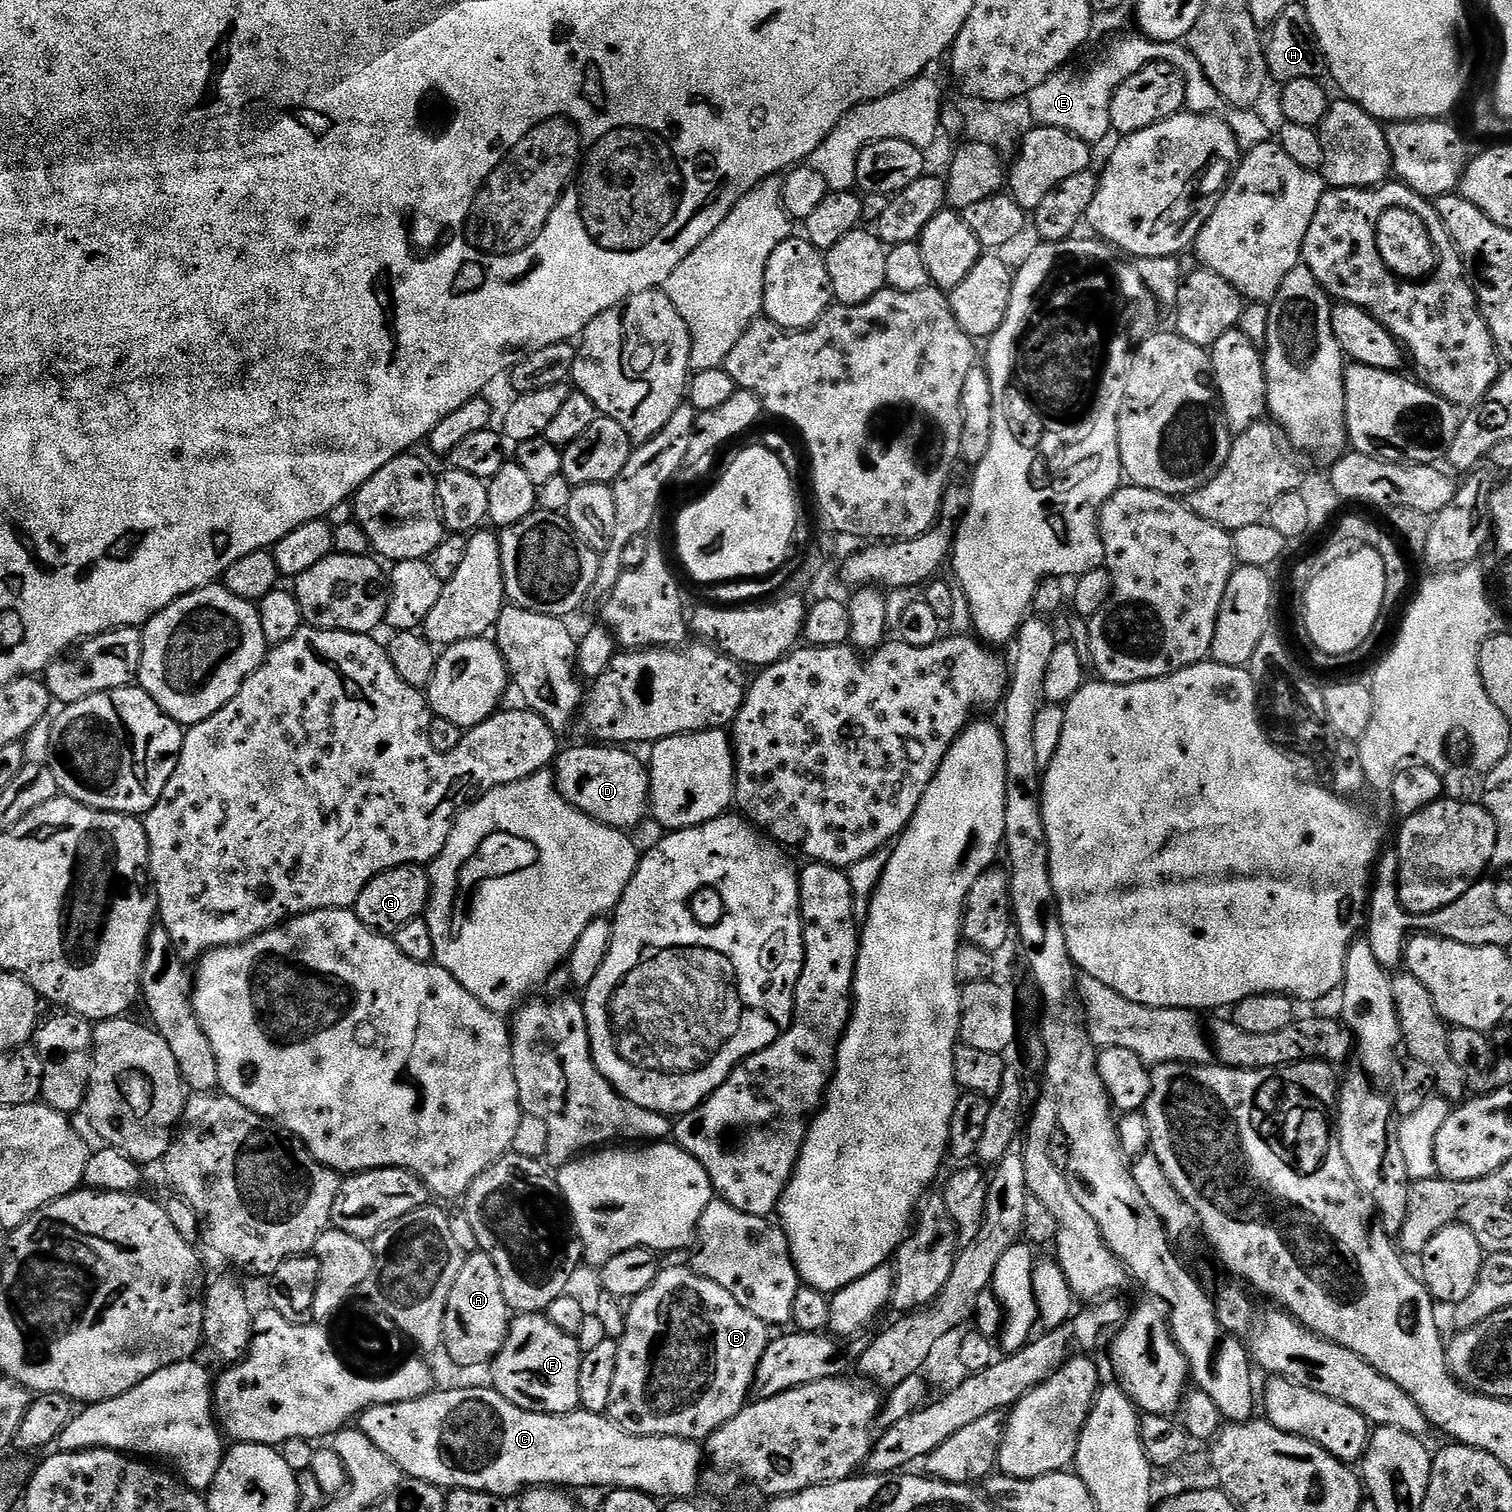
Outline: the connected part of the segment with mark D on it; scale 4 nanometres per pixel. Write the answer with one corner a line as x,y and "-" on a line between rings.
587,742
581,748
568,748
554,761
556,789
570,806
611,828
631,830
649,815
650,782
648,768
624,746
597,746

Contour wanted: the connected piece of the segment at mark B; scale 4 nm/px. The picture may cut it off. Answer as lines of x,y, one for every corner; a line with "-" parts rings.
691,1267
680,1269
663,1269
654,1278
654,1282
642,1294
633,1297
633,1305
626,1315
626,1330
624,1337
618,1341
618,1370
614,1370
614,1386
610,1389
610,1406
607,1410
608,1419
618,1425
624,1432
629,1432
635,1436
673,1436
683,1440
694,1440
697,1442
707,1441
709,1436
713,1436
734,1414
741,1412
745,1404
749,1403
754,1374
758,1370
758,1362
762,1362
762,1354
768,1348
770,1339
769,1325
763,1324
746,1306
742,1306
718,1282
710,1282
702,1278

